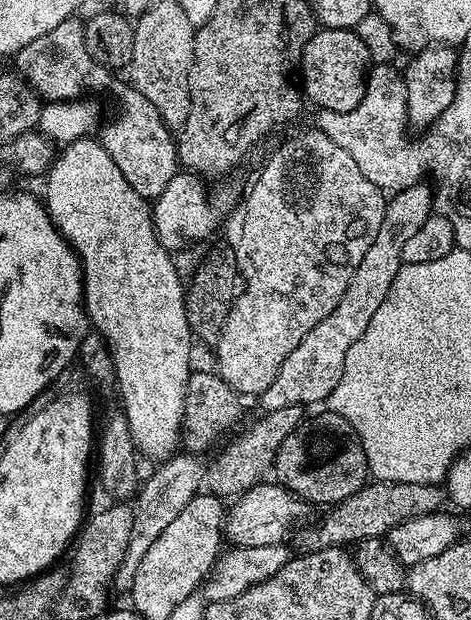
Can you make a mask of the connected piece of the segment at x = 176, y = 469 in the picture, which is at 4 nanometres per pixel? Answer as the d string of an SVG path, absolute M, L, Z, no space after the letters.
M173 455L163 462L148 477L148 482L139 486L134 497L134 508L132 518L134 527L130 531L130 543L126 543L126 555L122 559L119 571L116 572L115 584L121 585L124 591L131 590L134 571L138 571L138 563L146 556L146 551L154 544L154 539L166 531L166 527L201 492L202 482L206 477L206 469L201 458L196 455Z

